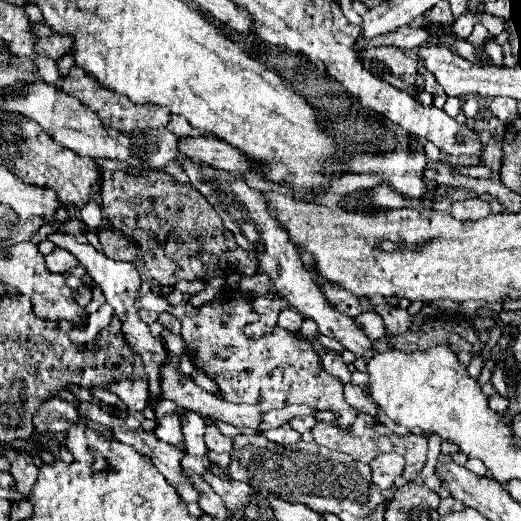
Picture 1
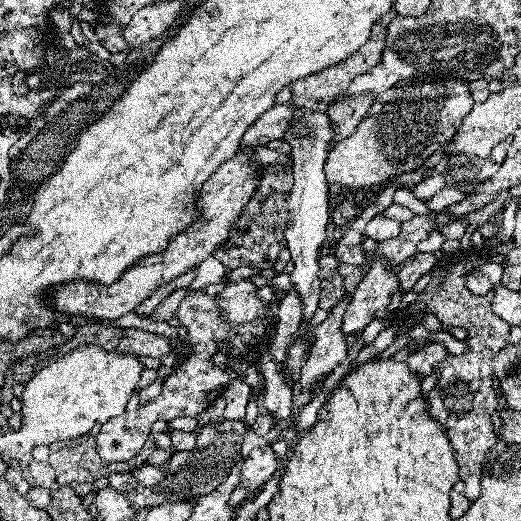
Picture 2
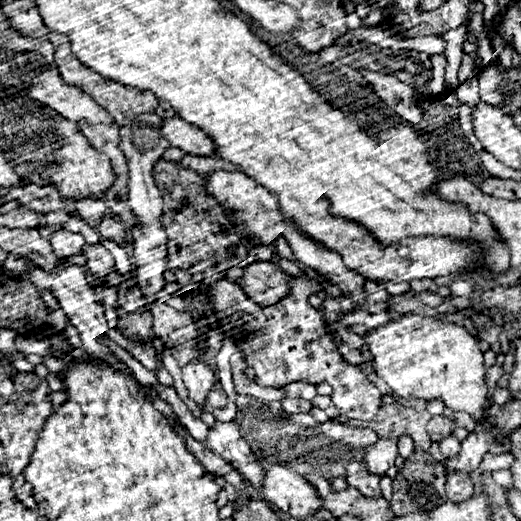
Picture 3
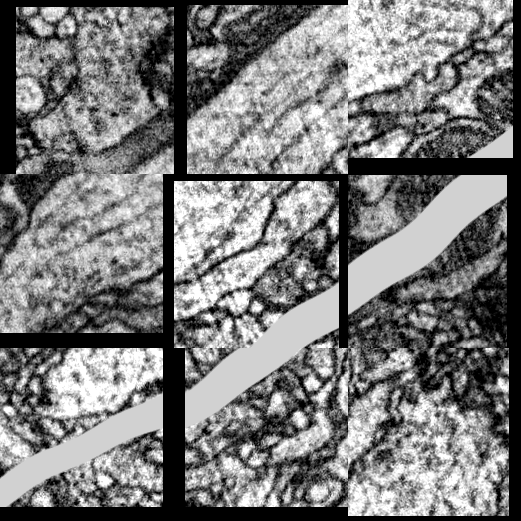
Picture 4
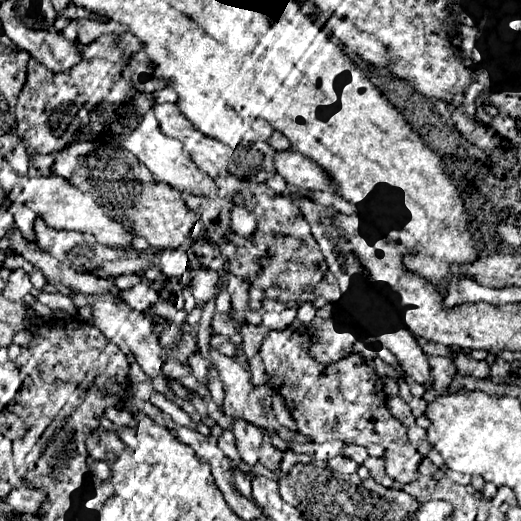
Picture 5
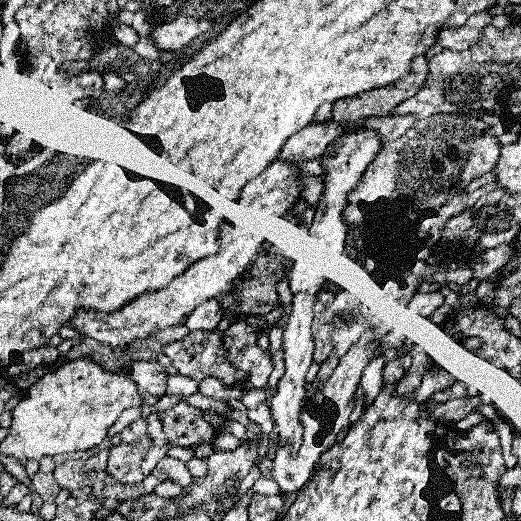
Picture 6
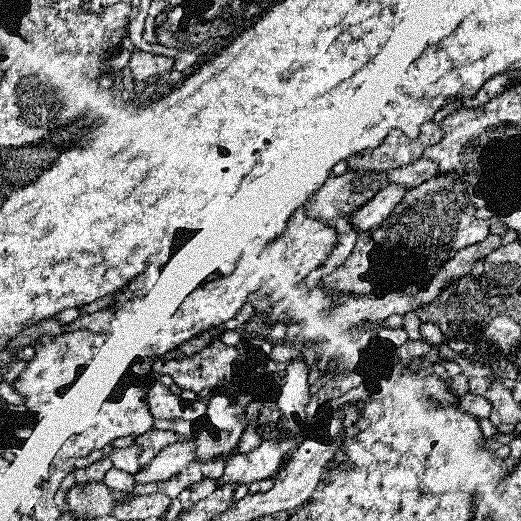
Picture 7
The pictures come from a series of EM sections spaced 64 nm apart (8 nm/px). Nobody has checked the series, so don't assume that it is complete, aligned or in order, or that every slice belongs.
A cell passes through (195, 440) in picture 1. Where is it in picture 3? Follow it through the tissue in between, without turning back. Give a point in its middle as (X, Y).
(198, 379)

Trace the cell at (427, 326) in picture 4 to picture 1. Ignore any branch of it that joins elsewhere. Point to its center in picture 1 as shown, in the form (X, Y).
(60, 261)

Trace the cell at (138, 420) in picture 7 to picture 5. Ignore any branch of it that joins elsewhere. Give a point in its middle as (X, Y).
(484, 435)

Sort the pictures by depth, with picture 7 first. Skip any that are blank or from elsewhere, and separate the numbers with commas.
7, 4, 6, 2, 3, 5, 1

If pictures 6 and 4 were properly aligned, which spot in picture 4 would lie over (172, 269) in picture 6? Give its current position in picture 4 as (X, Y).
(203, 263)

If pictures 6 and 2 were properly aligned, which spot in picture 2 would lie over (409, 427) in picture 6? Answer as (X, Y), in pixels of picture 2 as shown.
(396, 370)

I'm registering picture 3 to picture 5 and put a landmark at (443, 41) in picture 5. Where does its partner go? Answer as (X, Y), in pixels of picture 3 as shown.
(330, 0)

